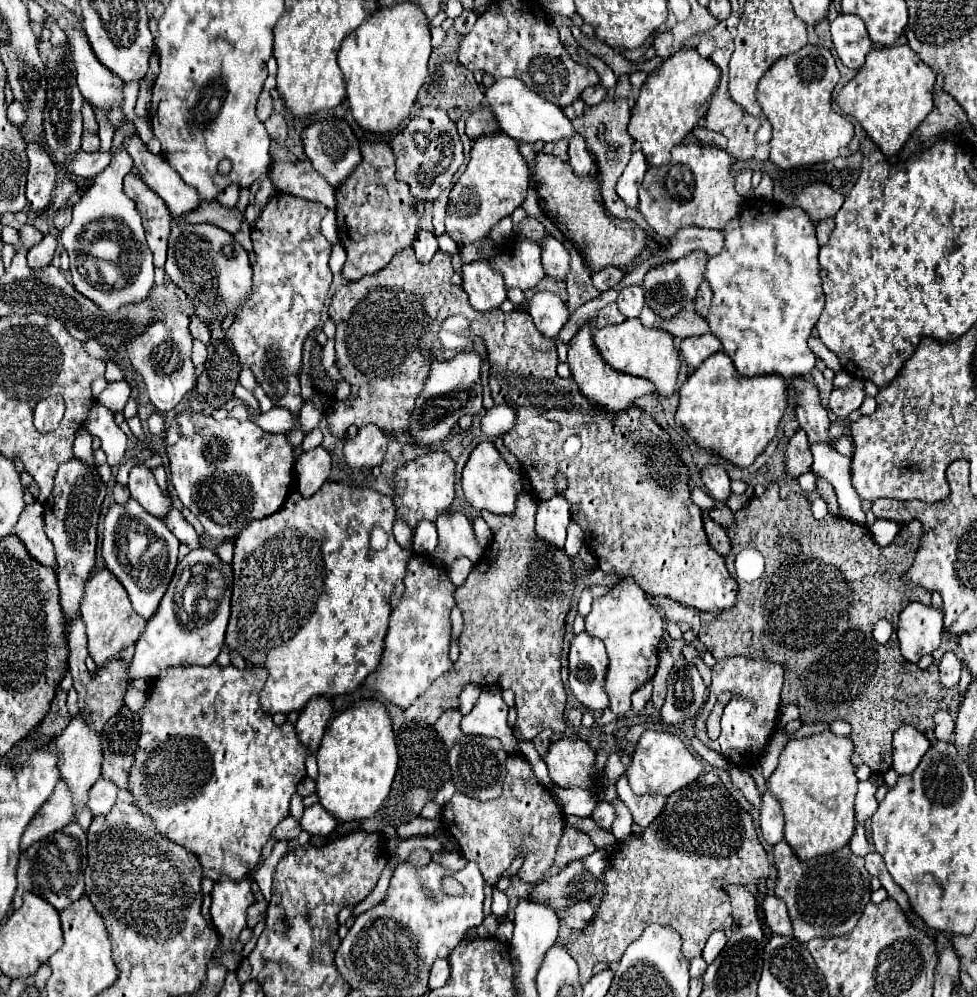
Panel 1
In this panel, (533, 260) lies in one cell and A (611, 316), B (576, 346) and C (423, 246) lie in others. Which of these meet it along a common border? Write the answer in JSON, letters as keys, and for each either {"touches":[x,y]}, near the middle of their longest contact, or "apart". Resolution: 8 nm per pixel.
{"A":"apart","B":"apart","C":"apart"}

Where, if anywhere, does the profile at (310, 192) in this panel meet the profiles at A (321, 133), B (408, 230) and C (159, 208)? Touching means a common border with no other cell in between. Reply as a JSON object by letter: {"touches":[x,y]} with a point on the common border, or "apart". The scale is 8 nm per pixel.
{"A":{"touches":[320,175]},"B":{"touches":[336,199]},"C":"apart"}

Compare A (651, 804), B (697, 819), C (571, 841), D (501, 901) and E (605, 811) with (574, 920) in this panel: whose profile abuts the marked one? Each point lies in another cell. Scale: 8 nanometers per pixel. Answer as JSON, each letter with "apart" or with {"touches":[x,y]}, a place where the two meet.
{"A":"apart","B":{"touches":[592,919]},"C":"apart","D":"apart","E":"apart"}

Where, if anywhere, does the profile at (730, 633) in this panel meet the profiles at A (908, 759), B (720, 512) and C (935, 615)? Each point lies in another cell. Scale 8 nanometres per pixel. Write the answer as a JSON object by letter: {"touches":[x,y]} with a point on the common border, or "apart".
{"A":{"touches":[896,731]},"B":{"touches":[732,523]},"C":{"touches":[908,603]}}

